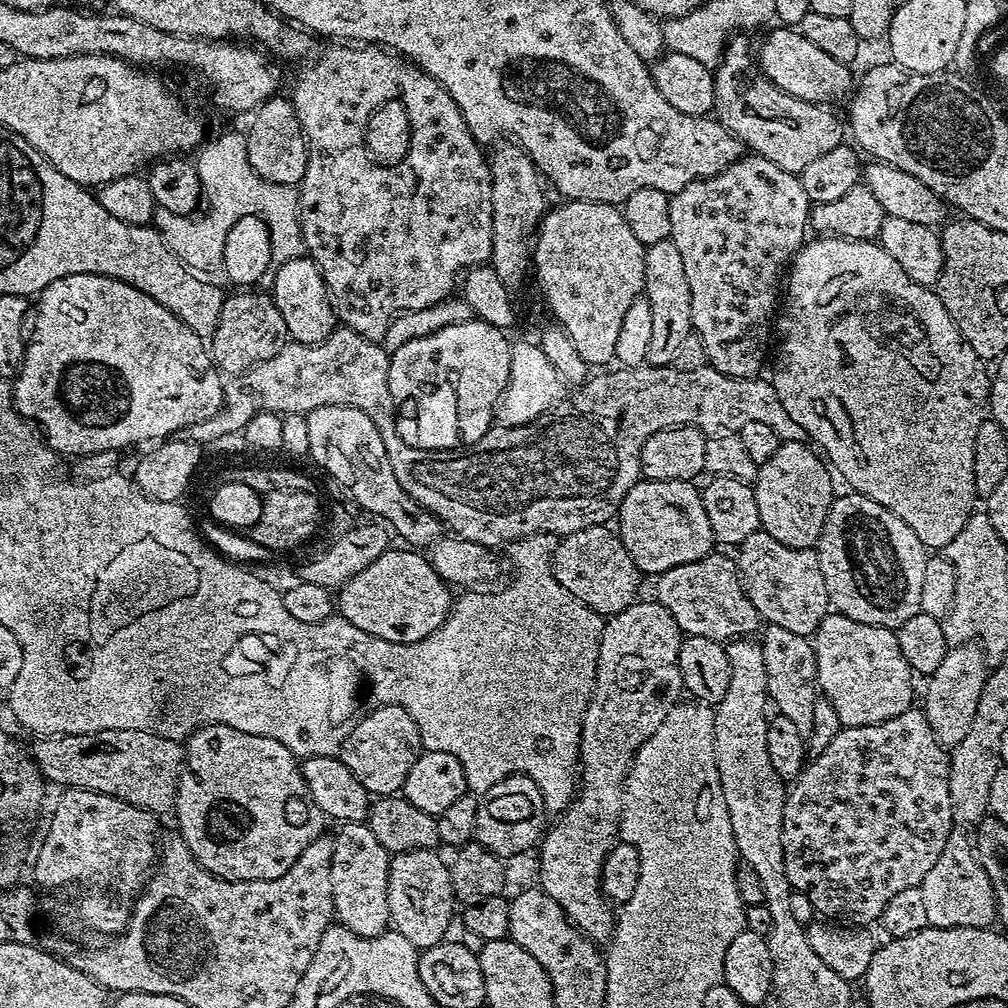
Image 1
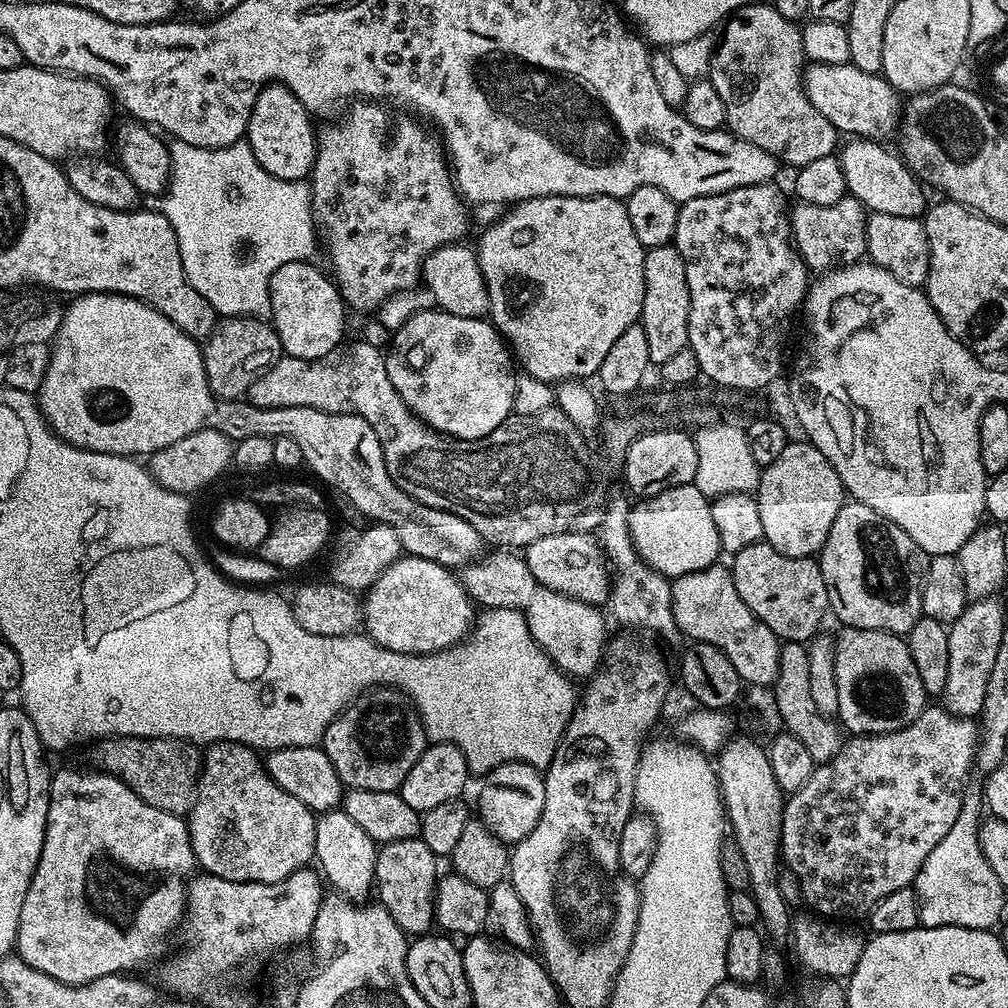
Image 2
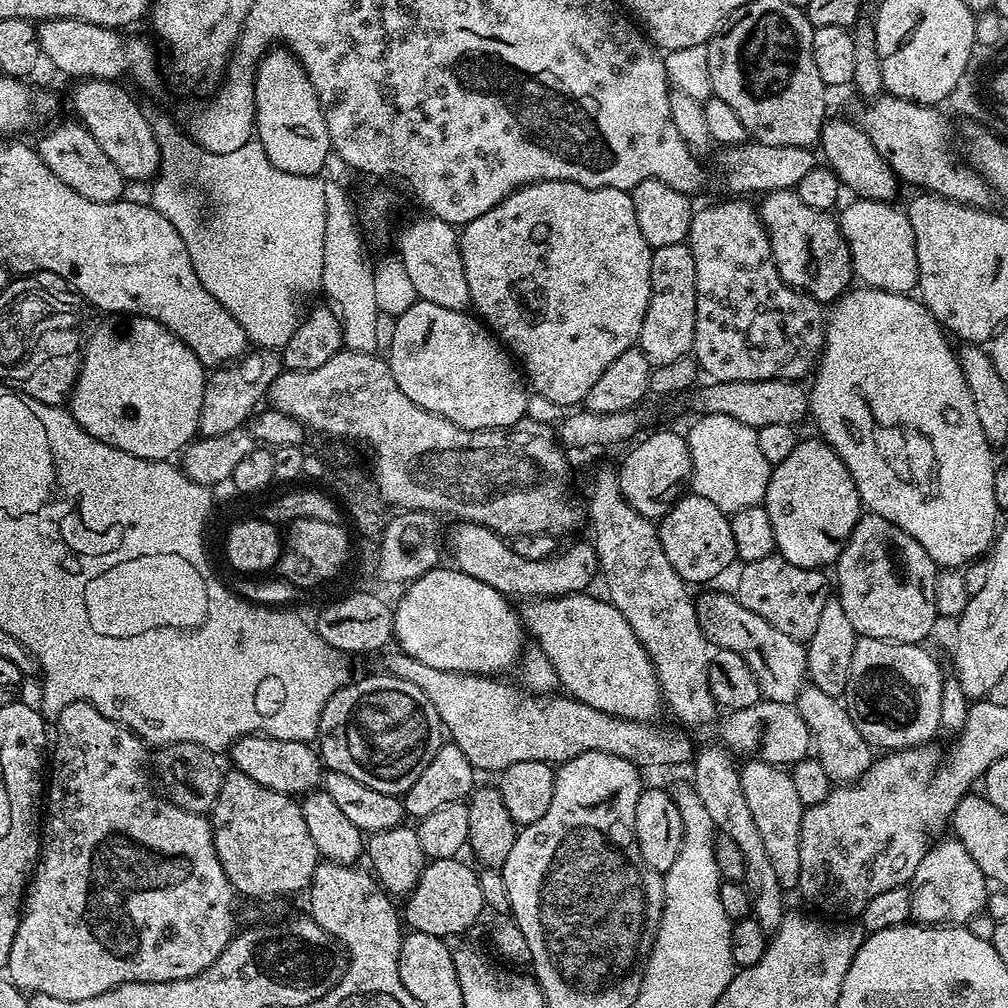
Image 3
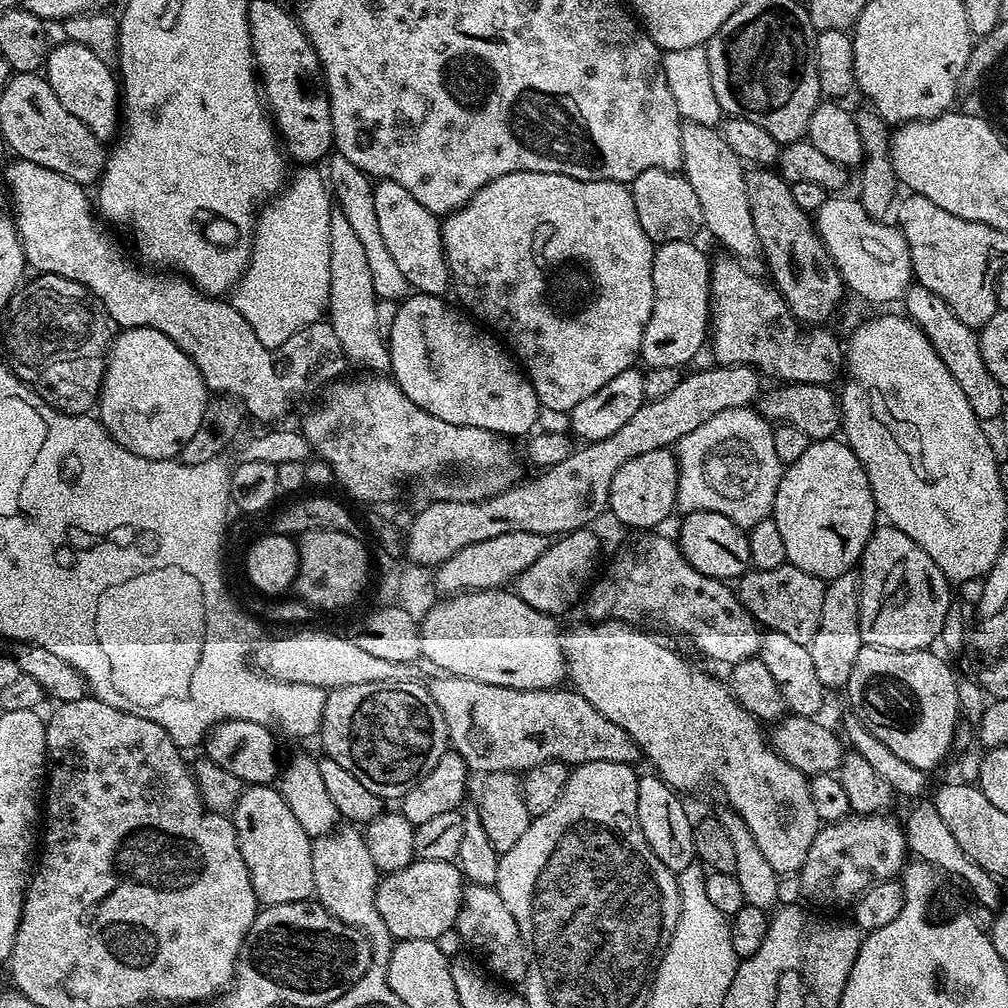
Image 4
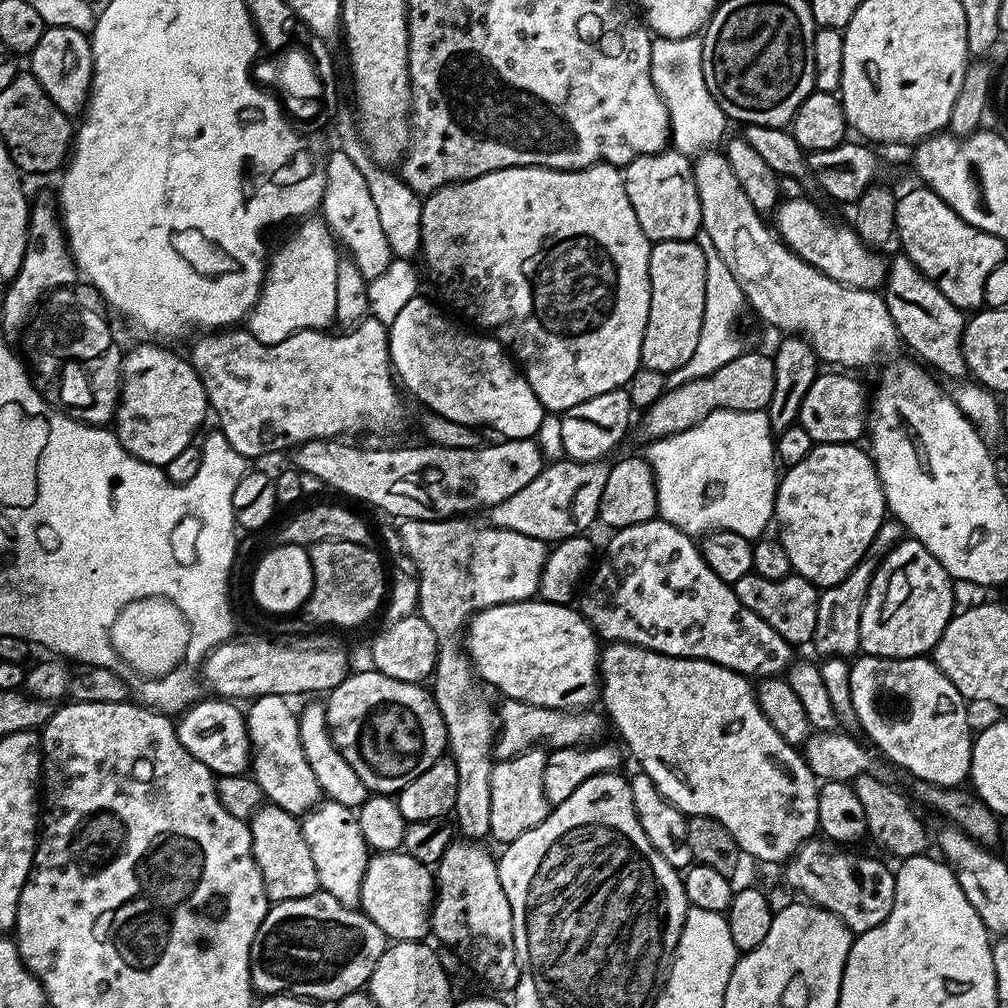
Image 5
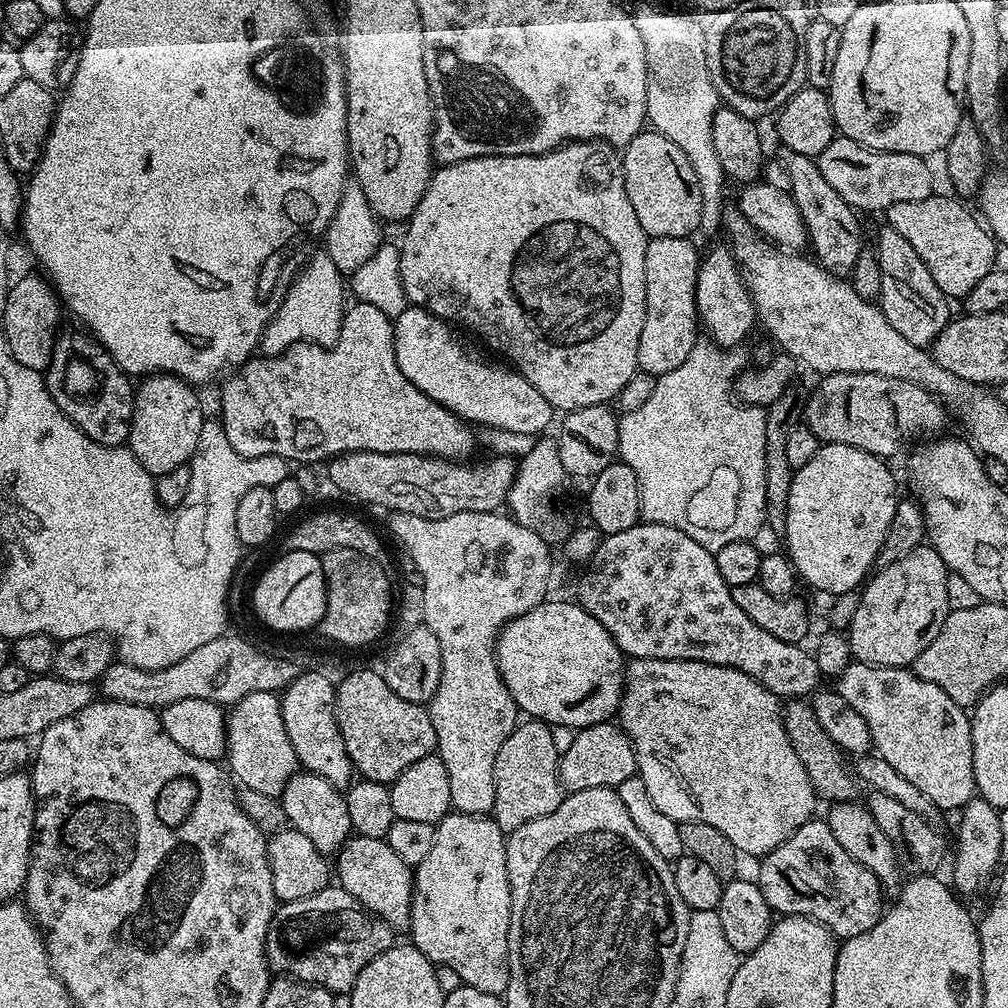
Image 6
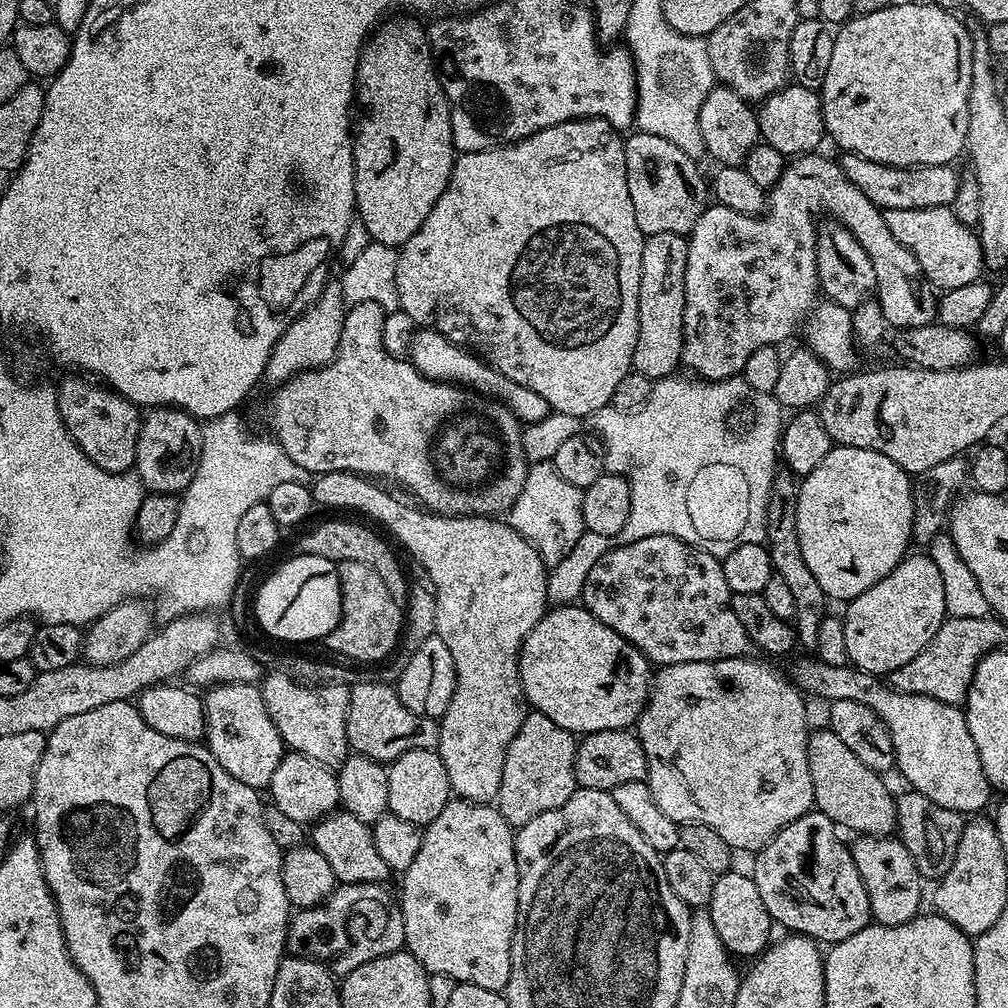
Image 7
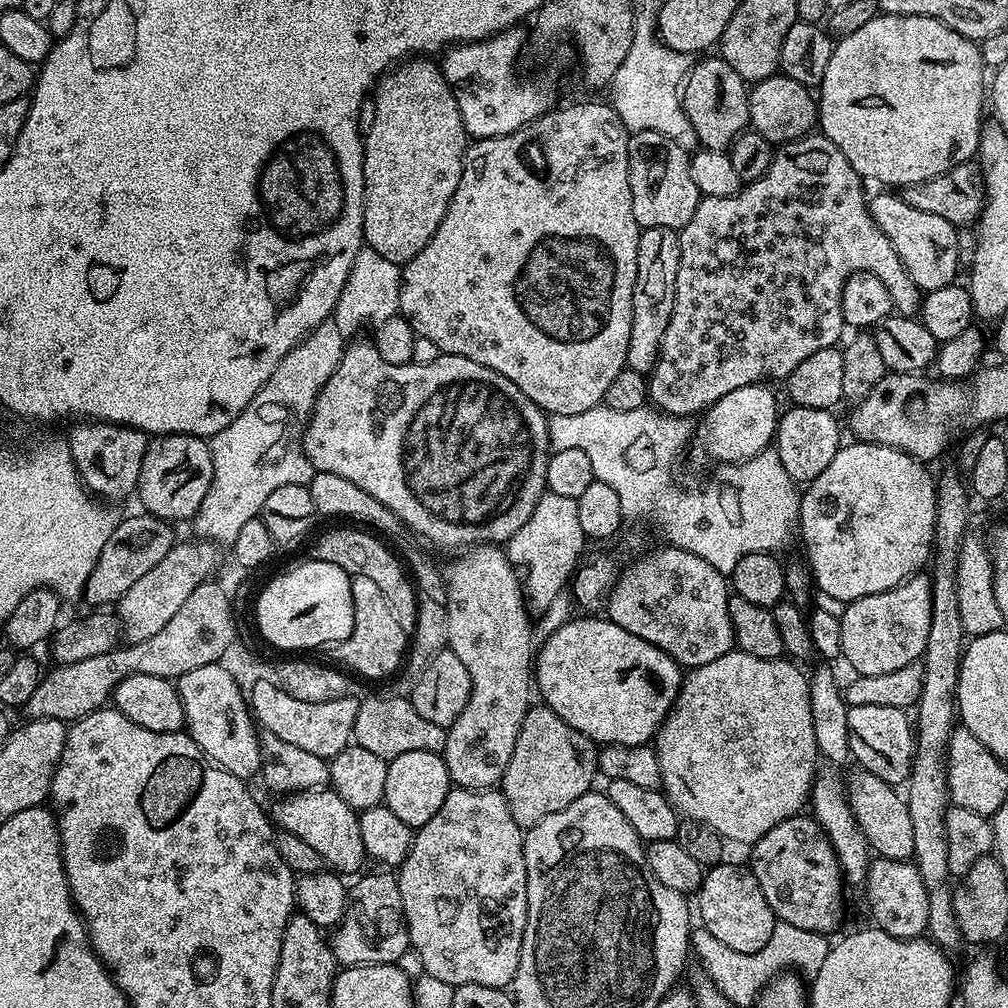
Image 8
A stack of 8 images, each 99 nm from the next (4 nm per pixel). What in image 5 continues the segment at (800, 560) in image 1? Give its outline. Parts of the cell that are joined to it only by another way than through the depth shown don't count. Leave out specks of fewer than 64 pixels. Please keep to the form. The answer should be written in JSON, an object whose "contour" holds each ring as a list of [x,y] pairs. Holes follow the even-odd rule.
{"contour":[[[751,571],[734,586],[738,594],[738,602],[746,606],[746,610],[754,610],[766,626],[778,630],[787,644],[799,646],[811,645],[812,635],[814,634],[814,622],[818,622],[818,602],[820,601],[821,589],[808,581],[806,576],[797,576],[795,574],[782,578],[781,580],[771,580],[762,578]]]}

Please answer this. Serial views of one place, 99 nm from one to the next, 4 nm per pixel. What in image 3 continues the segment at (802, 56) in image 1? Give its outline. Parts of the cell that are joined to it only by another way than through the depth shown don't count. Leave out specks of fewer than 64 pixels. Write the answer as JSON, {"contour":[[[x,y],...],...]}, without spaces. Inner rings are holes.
{"contour":[[[881,94],[871,101],[872,108],[868,108],[858,117],[860,129],[870,138],[874,150],[886,158],[886,162],[896,171],[897,177],[908,184],[917,184],[917,189],[927,190],[929,193],[944,196],[947,200],[956,200],[959,204],[970,204],[974,208],[987,209],[990,189],[969,167],[952,160],[952,128],[948,120],[936,106],[915,104],[912,100],[903,100],[901,96]]]}

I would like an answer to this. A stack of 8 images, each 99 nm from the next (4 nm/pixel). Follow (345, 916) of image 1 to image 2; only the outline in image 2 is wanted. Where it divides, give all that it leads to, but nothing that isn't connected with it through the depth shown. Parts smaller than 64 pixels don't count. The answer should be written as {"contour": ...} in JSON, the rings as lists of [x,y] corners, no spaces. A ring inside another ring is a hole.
{"contour":[[[342,810],[322,812],[316,818],[316,855],[315,863],[322,873],[323,879],[329,885],[333,884],[335,891],[341,896],[347,896],[353,902],[365,899],[367,892],[371,893],[376,878],[376,841]]]}

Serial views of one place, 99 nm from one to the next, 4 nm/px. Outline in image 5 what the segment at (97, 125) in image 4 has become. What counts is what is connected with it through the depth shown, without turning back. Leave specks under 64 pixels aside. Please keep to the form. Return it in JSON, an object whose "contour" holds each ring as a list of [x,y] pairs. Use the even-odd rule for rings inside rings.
{"contour":[[[45,27],[38,46],[30,54],[30,75],[46,90],[46,94],[70,118],[84,111],[88,91],[92,88],[92,41],[78,29]]]}

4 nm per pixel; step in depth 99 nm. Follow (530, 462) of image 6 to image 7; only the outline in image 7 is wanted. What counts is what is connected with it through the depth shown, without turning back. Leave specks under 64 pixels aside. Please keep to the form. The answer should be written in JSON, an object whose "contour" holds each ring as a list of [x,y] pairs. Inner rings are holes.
{"contour":[[[552,462],[532,464],[526,474],[526,482],[522,482],[522,494],[518,494],[514,506],[506,514],[506,523],[522,534],[534,550],[538,550],[545,565],[557,564],[566,558],[566,554],[570,554],[570,550],[574,550],[574,542],[585,539],[583,497],[581,488],[566,482]]]}

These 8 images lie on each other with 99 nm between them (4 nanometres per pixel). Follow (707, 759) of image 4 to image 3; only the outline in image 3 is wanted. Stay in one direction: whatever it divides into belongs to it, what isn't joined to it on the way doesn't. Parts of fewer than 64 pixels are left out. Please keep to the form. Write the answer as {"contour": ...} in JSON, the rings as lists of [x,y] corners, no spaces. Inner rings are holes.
{"contour":[[[577,594],[574,596],[550,596],[547,598],[532,598],[522,608],[522,620],[532,631],[535,643],[556,672],[559,687],[574,700],[581,700],[599,712],[618,716],[621,720],[638,720],[652,722],[657,719],[662,709],[662,695],[656,667],[648,656],[642,642],[630,628],[626,618],[609,603],[607,599],[599,600],[592,594]],[[752,758],[748,765],[739,769],[741,790],[746,798],[746,806],[754,816],[755,825],[762,834],[763,845],[774,866],[775,877],[784,890],[795,889],[800,883],[800,863],[798,846],[800,845],[800,827],[805,804],[794,790],[791,775],[783,767],[767,764],[762,759]]]}

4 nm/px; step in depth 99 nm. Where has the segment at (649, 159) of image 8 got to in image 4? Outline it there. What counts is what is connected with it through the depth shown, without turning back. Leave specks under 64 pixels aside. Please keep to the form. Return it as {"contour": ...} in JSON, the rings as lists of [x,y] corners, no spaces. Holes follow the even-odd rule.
{"contour":[[[661,168],[642,170],[638,178],[630,185],[634,198],[634,210],[638,210],[638,222],[642,222],[642,230],[659,246],[666,242],[692,240],[696,231],[704,228],[702,206],[694,194],[694,186],[679,171],[671,172]]]}

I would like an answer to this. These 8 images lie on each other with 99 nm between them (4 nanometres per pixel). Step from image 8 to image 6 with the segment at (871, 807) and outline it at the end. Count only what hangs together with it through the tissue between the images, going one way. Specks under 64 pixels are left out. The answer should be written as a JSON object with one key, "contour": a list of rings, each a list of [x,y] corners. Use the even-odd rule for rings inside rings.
{"contour":[[[792,698],[783,705],[782,711],[790,746],[794,746],[794,754],[798,754],[802,766],[806,766],[806,774],[810,778],[817,797],[821,801],[828,800],[827,802],[855,801],[858,781],[853,769],[844,768],[843,762],[840,761],[842,759],[840,748],[834,742],[834,738],[830,738],[830,734],[822,730],[822,725],[818,722],[818,717],[814,715],[811,703],[804,698]]]}

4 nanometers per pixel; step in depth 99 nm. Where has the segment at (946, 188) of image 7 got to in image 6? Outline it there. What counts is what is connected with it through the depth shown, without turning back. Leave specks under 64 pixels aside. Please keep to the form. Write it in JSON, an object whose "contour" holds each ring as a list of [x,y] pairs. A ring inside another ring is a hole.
{"contour":[[[837,134],[830,146],[815,157],[818,170],[822,170],[822,178],[846,198],[851,208],[864,212],[887,213],[890,206],[897,202],[922,202],[922,198],[933,195],[932,168],[927,159],[914,154],[898,154],[897,152],[879,152],[873,148],[854,142],[854,138],[846,138]]]}

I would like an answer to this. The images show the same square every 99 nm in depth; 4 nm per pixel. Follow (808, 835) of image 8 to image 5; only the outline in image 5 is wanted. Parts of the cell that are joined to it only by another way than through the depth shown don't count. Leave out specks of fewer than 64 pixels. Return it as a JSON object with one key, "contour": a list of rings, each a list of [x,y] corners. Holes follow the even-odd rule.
{"contour":[[[813,838],[807,840],[793,856],[783,865],[784,880],[797,892],[797,897],[807,903],[817,904],[834,913],[853,934],[878,928],[890,914],[894,906],[894,882],[896,873],[891,867],[887,868],[880,860],[871,860],[868,856],[855,856],[852,850],[841,850],[833,841],[827,838]]]}

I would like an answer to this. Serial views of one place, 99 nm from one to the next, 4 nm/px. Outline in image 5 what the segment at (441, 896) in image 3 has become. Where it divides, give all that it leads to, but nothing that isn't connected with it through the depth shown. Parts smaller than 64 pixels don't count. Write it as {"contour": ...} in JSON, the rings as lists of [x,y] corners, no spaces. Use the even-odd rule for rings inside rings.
{"contour":[[[403,850],[378,852],[369,855],[366,872],[362,874],[358,907],[389,941],[423,941],[430,932],[436,890],[436,877],[429,865],[418,862],[418,858],[410,858]]]}

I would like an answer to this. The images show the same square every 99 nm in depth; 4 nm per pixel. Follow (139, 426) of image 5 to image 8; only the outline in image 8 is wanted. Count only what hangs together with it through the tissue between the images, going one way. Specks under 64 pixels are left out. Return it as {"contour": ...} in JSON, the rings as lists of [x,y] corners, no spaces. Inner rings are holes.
{"contour":[[[170,434],[149,439],[142,474],[138,474],[135,495],[140,496],[143,511],[169,522],[191,521],[202,506],[202,498],[212,481],[212,450],[207,439],[186,434]]]}

